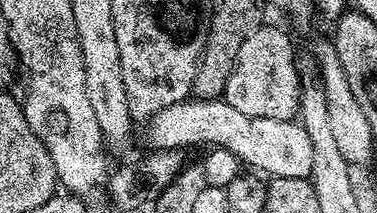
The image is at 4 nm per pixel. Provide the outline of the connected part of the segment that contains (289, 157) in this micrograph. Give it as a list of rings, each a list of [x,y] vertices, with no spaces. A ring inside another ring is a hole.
[[[194,97],[164,107],[149,119],[146,127],[146,137],[153,150],[186,149],[188,145],[206,145],[205,147],[232,151],[232,155],[236,155],[243,166],[266,175],[304,178],[309,178],[310,175],[311,140],[301,122],[241,114],[223,98]]]

